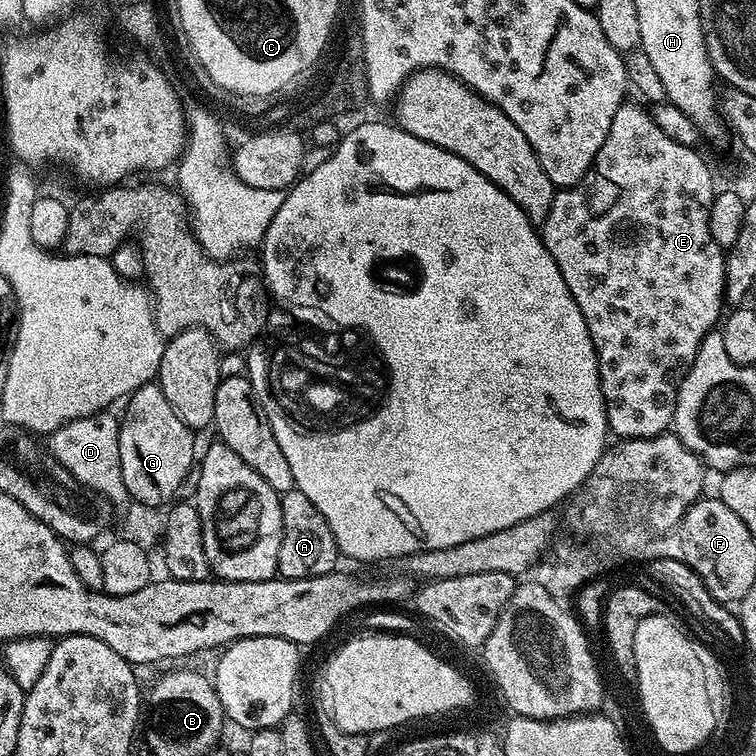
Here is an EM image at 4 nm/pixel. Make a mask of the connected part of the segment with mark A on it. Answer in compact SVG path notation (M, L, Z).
M296 487L280 497L282 506L282 546L278 550L279 579L297 580L298 578L318 578L322 574L337 571L336 556L338 549L336 539L318 506L306 498Z

